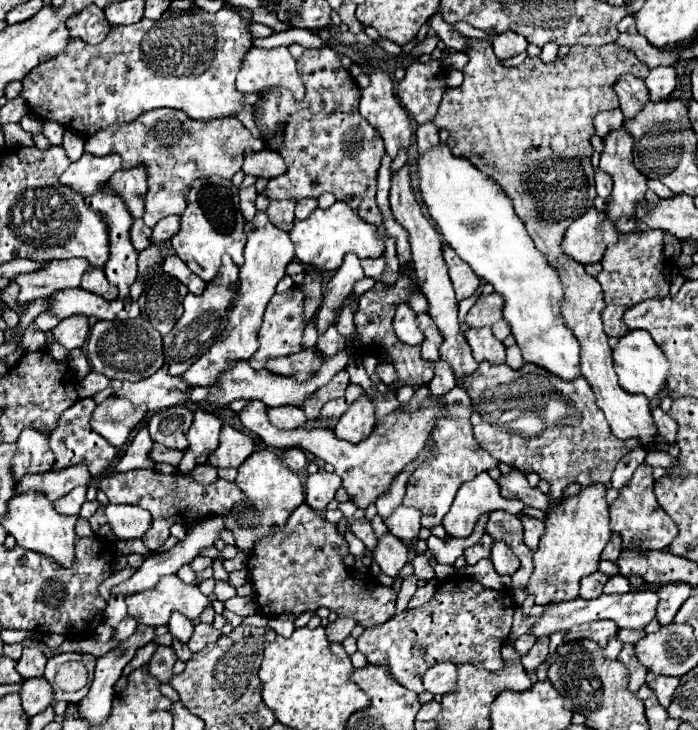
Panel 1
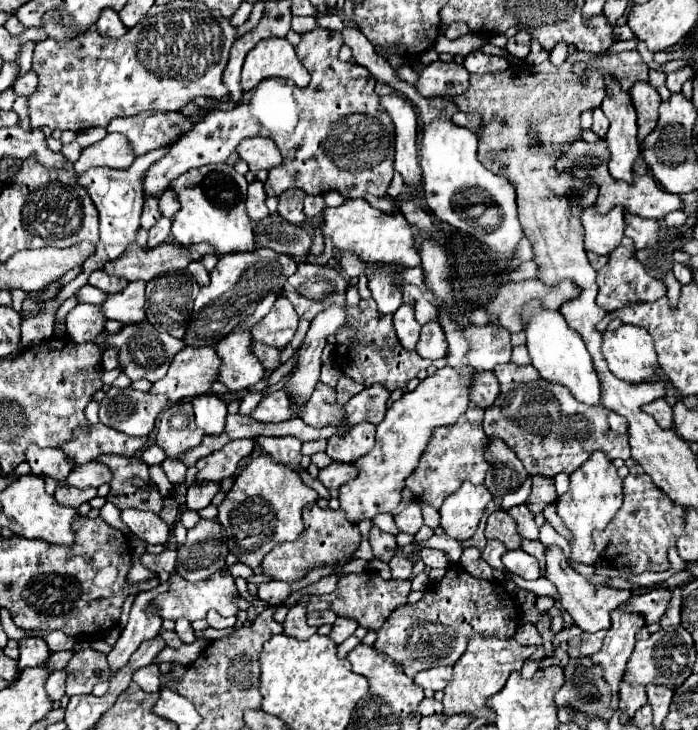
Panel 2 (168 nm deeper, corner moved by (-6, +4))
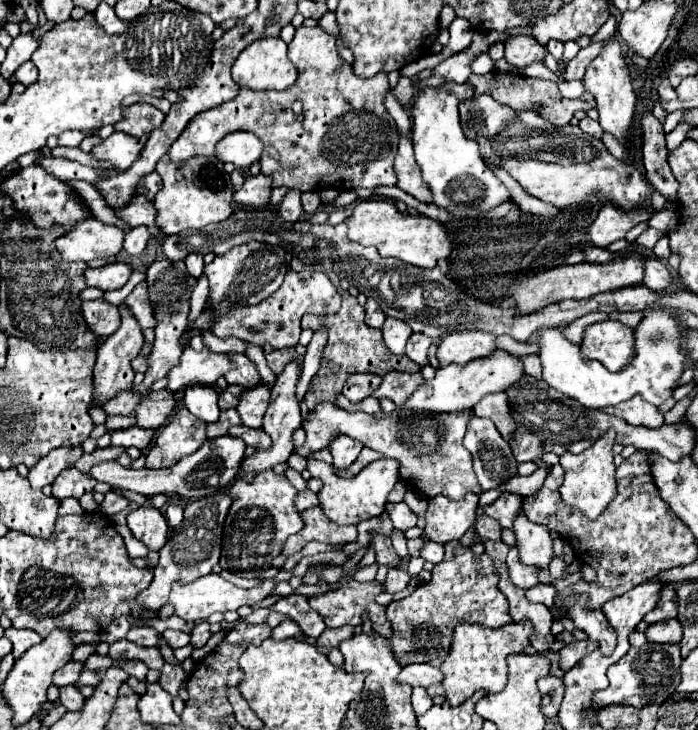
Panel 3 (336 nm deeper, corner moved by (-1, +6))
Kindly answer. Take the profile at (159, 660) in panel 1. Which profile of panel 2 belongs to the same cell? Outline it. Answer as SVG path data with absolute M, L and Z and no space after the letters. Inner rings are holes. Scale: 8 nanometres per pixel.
M150 664L146 668L138 668L132 676L132 680L144 690L144 692L158 692L160 690L160 670L156 664Z

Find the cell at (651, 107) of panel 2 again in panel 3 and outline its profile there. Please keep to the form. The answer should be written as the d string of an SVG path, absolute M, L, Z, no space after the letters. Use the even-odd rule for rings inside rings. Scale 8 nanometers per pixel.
M643 112L641 116L641 134L643 134L643 164L649 184L665 196L665 200L675 200L677 180L667 164L667 146L663 124L653 116L653 112Z

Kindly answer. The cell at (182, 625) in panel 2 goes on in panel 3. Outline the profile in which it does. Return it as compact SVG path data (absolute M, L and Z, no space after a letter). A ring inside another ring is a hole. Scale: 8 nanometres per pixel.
M165 630L165 632L163 632L163 638L167 640L167 644L169 644L171 648L187 646L189 640L191 640L191 636L185 634L185 632L181 632L181 630Z

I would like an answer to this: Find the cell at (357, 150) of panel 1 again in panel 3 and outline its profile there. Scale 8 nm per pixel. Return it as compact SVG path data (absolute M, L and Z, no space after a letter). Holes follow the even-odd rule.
M319 26L297 28L289 44L289 60L299 70L299 78L293 88L287 88L285 92L241 88L239 96L235 100L229 100L229 104L221 104L221 108L201 112L189 122L189 128L185 128L185 132L169 148L167 156L171 158L171 162L179 164L193 156L213 156L215 146L223 136L245 130L259 136L265 144L265 152L259 164L261 172L273 180L273 188L285 186L297 188L301 192L319 192L331 186L341 187L339 190L395 186L397 178L393 172L393 156L397 154L397 126L383 106L383 96L389 90L387 74L379 72L373 78L357 76L353 72L353 66L339 56L335 48L335 38Z

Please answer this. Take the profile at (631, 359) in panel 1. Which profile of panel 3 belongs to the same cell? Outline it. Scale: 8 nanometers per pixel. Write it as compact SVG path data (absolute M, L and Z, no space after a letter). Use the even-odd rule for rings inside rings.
M615 320L597 322L587 326L581 348L587 358L601 362L611 372L619 372L635 358L635 334L633 328Z

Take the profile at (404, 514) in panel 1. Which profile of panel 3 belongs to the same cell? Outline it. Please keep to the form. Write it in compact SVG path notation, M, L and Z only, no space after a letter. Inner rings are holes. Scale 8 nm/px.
M399 502L399 504L387 504L387 514L389 518L393 520L393 528L405 532L407 528L415 526L417 524L417 516L413 514L413 510L405 504L405 502Z

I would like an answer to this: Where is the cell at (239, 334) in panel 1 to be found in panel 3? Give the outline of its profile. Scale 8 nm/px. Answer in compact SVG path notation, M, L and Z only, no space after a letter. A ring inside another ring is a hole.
M227 354L229 360L235 364L227 374L225 374L225 380L229 384L239 384L239 386L245 386L245 388L251 388L259 382L259 372L255 368L255 364L245 356L245 354Z

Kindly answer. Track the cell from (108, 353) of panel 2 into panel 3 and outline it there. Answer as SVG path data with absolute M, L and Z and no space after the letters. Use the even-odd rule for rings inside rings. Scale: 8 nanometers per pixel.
M121 308L119 330L113 336L105 338L97 348L97 362L95 362L95 368L93 368L93 378L95 378L93 396L97 398L97 404L103 404L105 400L109 400L109 396L115 396L123 388L131 388L131 382L133 382L133 376L135 376L133 370L131 370L131 360L139 354L143 342L145 340L143 340L141 326L137 324L137 320L133 320L133 316L129 316L129 312L125 312L125 308Z

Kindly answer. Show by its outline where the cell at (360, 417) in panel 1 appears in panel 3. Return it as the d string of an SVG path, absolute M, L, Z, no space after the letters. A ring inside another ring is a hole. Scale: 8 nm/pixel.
M339 436L337 440L333 440L333 444L329 444L329 452L333 454L333 464L337 468L347 468L349 464L353 464L361 450L363 444L349 436Z

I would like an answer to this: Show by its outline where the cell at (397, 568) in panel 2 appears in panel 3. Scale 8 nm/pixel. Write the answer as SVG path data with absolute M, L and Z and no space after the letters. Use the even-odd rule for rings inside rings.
M389 568L387 580L385 580L387 592L391 592L391 594L401 592L401 590L405 590L407 584L409 584L409 574L405 568Z

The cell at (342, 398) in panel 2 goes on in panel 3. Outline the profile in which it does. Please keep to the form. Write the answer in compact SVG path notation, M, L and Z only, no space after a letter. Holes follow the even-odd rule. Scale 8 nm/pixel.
M353 374L347 378L341 394L351 402L361 402L363 398L369 396L369 392L373 392L373 388L377 388L379 382L381 378L373 374Z

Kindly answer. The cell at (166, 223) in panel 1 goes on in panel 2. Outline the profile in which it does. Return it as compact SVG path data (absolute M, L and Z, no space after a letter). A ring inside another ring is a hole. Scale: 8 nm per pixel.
M160 218L150 230L148 230L148 248L160 246L162 242L166 242L170 238L170 226L172 220L170 218Z

